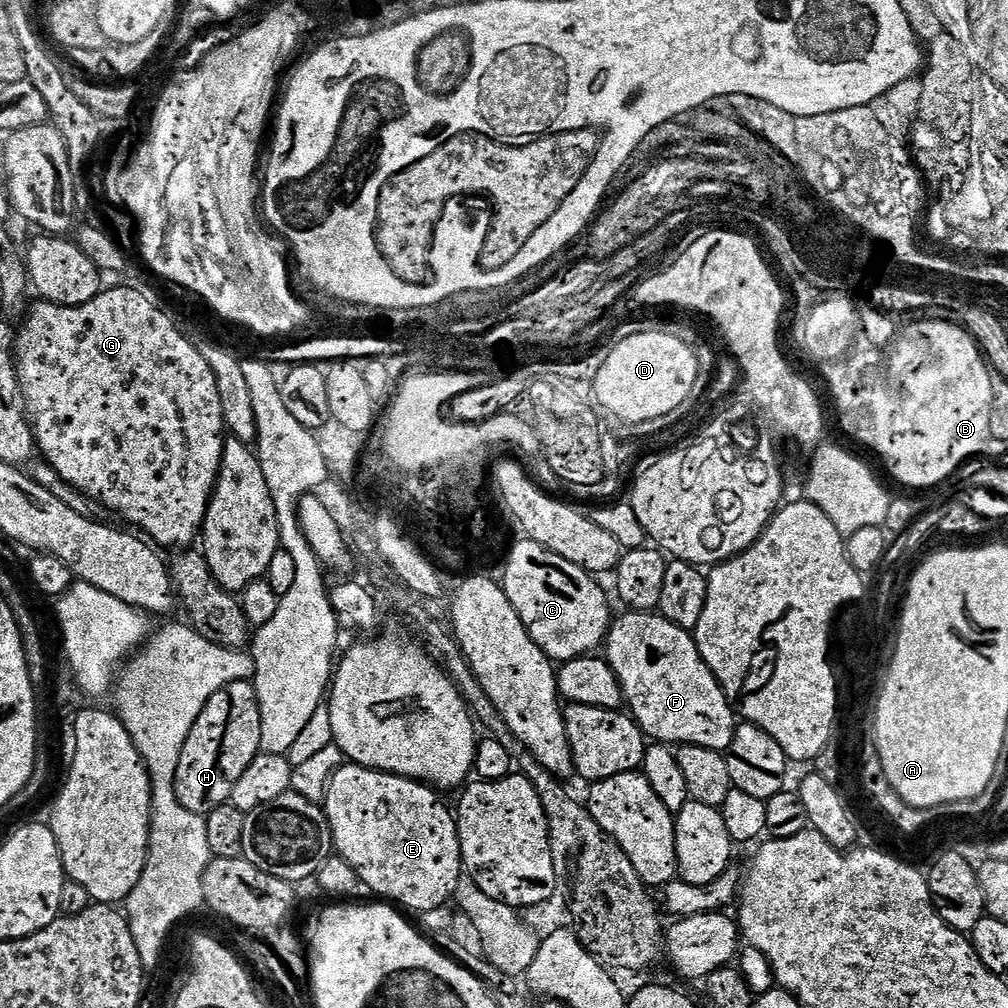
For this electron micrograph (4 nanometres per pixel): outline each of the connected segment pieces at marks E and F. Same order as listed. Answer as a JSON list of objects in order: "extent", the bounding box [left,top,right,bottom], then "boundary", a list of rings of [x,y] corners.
[{"extent":[322,762,462,912],"boundary":[[[345,762],[333,773],[322,803],[330,822],[335,855],[354,866],[365,889],[369,888],[380,895],[377,897],[412,912],[432,912],[447,900],[451,901],[462,873],[460,839],[453,809],[447,808],[435,795],[439,796],[419,780],[407,780],[404,776]]]},{"extent":[606,610,738,753],"boundary":[[[628,610],[624,613],[625,616],[617,615],[613,619],[612,627],[608,630],[606,659],[624,691],[627,711],[640,725],[641,732],[661,745],[693,744],[727,753],[738,727],[738,716],[716,681],[716,676],[706,666],[696,645],[695,635],[689,629],[674,626],[674,622],[655,611]]]}]

